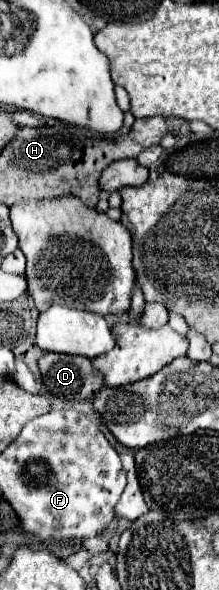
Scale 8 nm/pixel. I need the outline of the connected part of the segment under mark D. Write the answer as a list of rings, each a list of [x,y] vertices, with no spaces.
[[[44,353],[38,359],[38,369],[46,391],[66,401],[90,401],[104,385],[92,361],[80,355]]]

